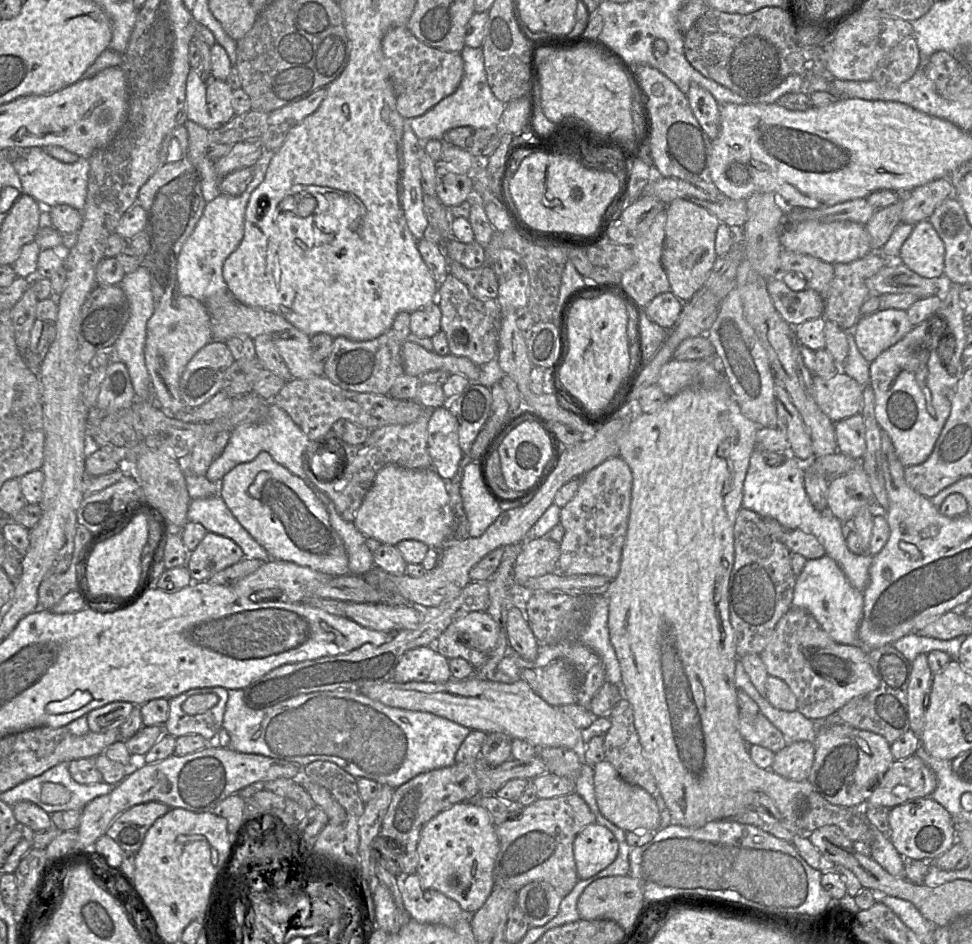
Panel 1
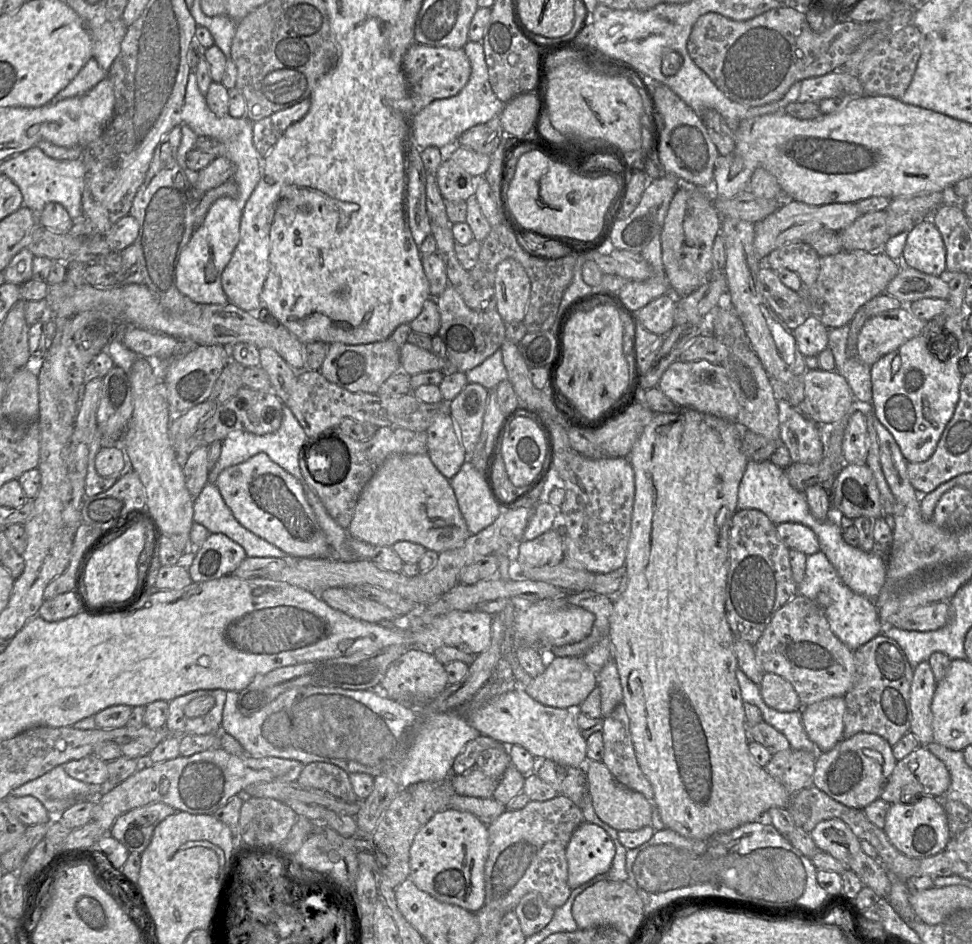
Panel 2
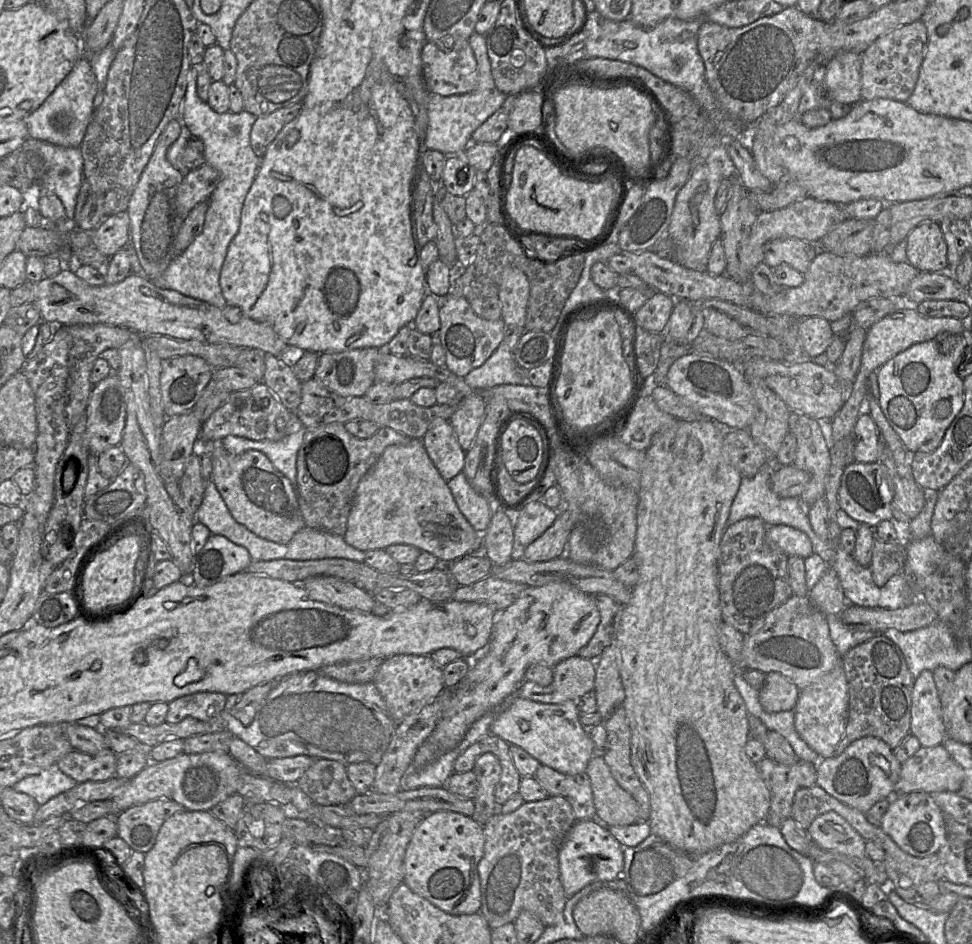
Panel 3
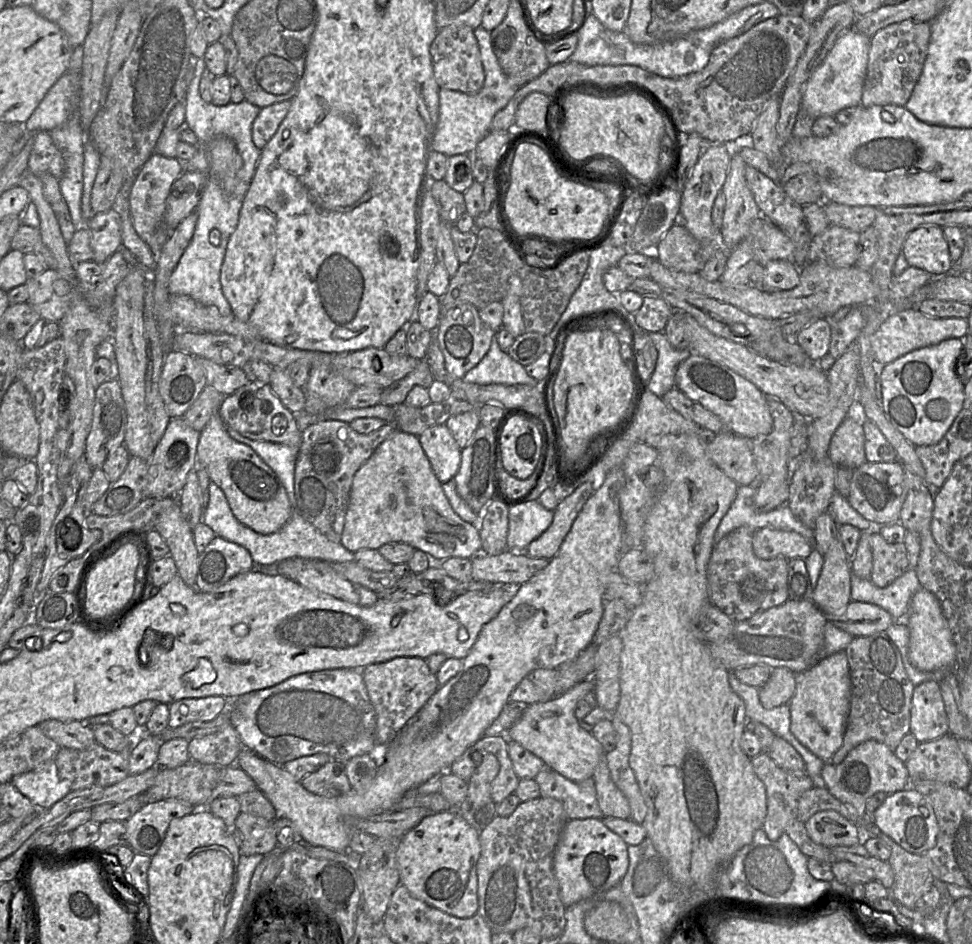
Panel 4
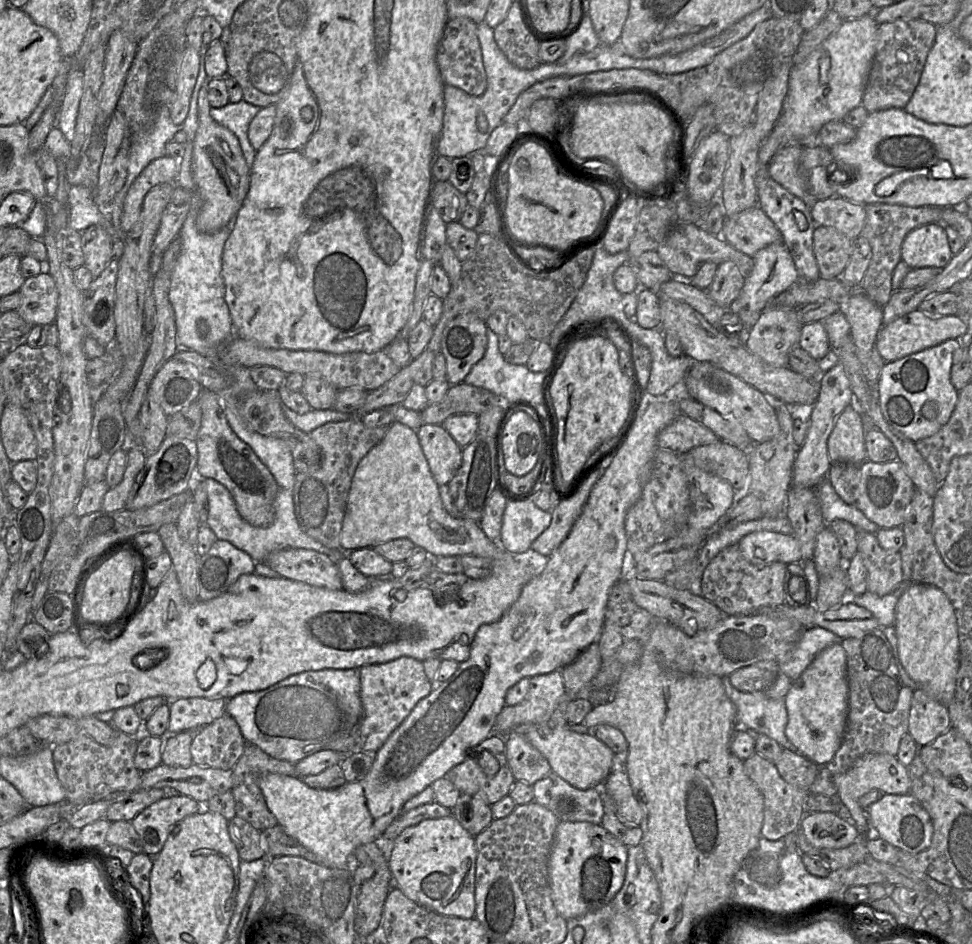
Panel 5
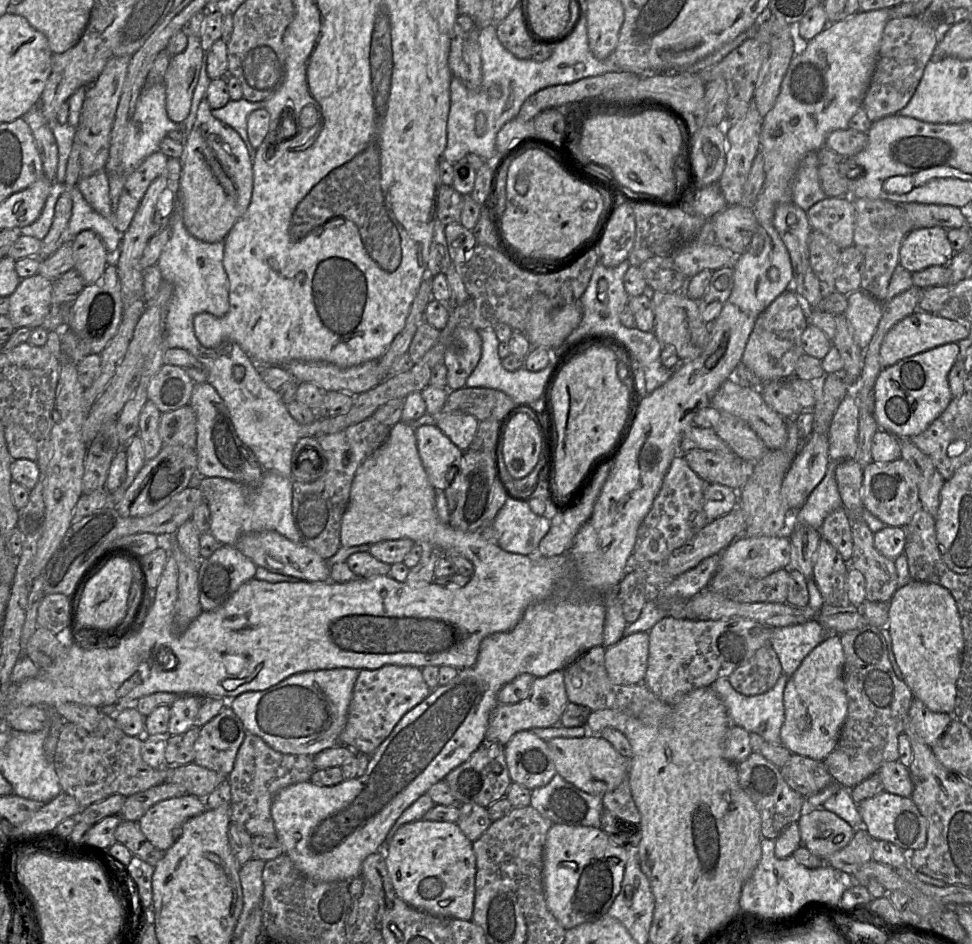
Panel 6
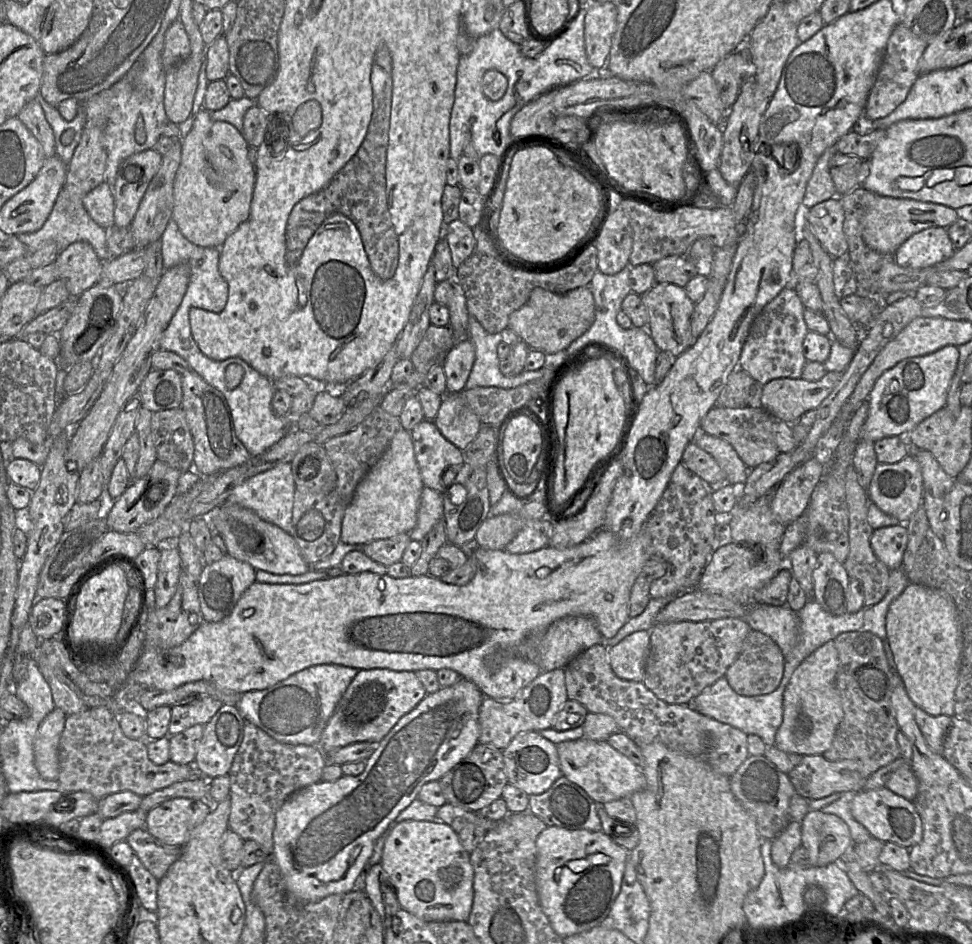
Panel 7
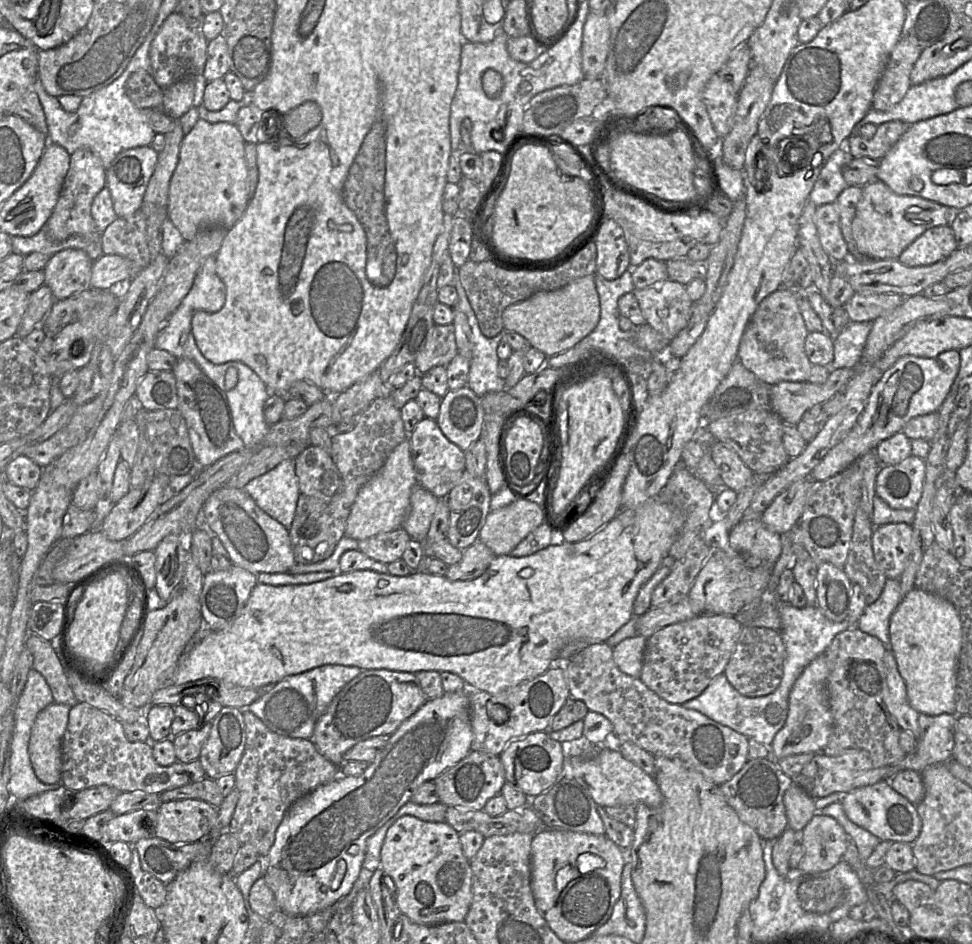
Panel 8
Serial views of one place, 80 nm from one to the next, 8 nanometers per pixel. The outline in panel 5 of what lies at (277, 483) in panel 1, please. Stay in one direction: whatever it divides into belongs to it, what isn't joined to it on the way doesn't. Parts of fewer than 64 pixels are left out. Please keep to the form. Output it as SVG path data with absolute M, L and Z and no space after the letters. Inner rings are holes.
M203 389L197 399L201 411L201 426L196 438L197 478L212 478L231 493L237 511L249 524L269 527L274 521L274 500L280 489L275 478L252 448L243 442L227 421L222 398L218 392Z

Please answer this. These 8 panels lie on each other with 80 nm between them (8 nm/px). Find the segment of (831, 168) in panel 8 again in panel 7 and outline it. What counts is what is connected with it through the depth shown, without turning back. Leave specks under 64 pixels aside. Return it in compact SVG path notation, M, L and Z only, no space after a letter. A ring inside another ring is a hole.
M835 147L828 148L818 159L802 201L802 205L806 208L811 208L820 202L838 196L830 175L830 159L836 152Z

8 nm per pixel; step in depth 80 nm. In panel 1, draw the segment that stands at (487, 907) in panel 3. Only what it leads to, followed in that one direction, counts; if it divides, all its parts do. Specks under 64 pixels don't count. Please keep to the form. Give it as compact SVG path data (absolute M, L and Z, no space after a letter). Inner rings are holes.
M576 792L537 799L526 806L517 817L496 827L499 852L493 869L495 887L519 891L530 882L544 881L564 898L579 880L573 854L574 839L584 827L593 823L594 814Z

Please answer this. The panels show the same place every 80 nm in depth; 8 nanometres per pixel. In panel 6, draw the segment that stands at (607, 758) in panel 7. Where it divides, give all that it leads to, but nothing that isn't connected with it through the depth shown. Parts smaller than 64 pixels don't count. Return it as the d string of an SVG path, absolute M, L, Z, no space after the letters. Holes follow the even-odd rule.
M596 734L584 737L556 737L547 741L551 759L557 773L578 789L603 796L616 789L624 780L628 780L629 759L618 753L605 739Z

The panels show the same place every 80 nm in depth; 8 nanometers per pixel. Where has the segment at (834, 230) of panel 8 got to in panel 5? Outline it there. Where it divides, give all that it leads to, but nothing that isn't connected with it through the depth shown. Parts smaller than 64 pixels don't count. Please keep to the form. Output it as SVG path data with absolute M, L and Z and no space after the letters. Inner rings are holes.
M840 196L818 200L810 210L818 226L833 227L851 240L860 235L866 219L864 205Z

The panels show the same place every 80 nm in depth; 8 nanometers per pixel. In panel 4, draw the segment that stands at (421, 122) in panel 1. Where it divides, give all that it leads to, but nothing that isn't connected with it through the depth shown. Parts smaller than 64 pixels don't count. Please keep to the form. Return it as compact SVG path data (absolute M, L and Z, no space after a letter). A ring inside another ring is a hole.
M479 26L474 30L477 39L481 61L484 69L483 87L475 94L460 91L440 89L439 118L432 138L432 151L446 156L474 152L477 144L490 130L490 124L495 114L504 108L518 90L518 86L509 83L509 78L503 72L493 51L490 32Z

